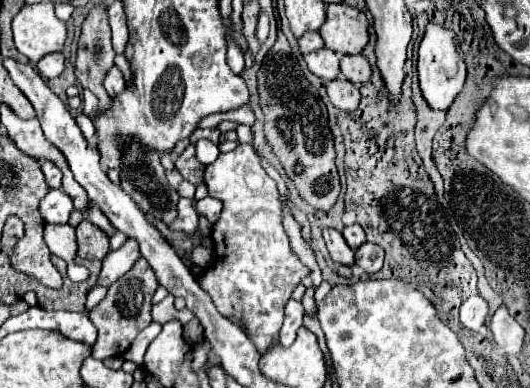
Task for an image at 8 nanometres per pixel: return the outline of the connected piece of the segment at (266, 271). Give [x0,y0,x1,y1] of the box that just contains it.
[198,143,310,353]

